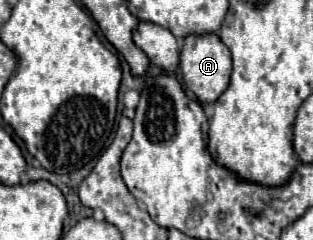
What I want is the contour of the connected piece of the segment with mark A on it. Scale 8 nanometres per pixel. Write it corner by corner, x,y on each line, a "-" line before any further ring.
218,34
186,36
184,38
184,48
180,52
180,70
182,70
182,76
184,76
184,82
186,82
188,90
192,90
194,96
202,104
212,104
220,98
220,94
230,84
230,74
232,74
230,50
222,44

